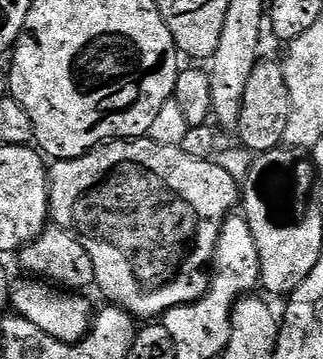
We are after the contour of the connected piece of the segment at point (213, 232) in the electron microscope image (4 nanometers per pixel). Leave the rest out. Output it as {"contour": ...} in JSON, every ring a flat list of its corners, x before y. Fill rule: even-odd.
{"contour":[[138,138,128,142,106,142,93,148,86,156,80,156,74,160,54,160,49,168,49,210,54,225,68,228,81,241,83,250,91,254,91,262,95,262,95,284,106,296,110,305,121,308,134,318,149,322,154,318,164,317,172,308,178,308,184,304,193,304,201,299,209,291,211,279,210,265,213,263,213,255,217,253,217,243,221,234,221,227,229,219,233,208,239,204,239,183,231,175,227,174,221,166,212,159,200,160,189,152,184,152,184,147,159,146,148,138]]}

